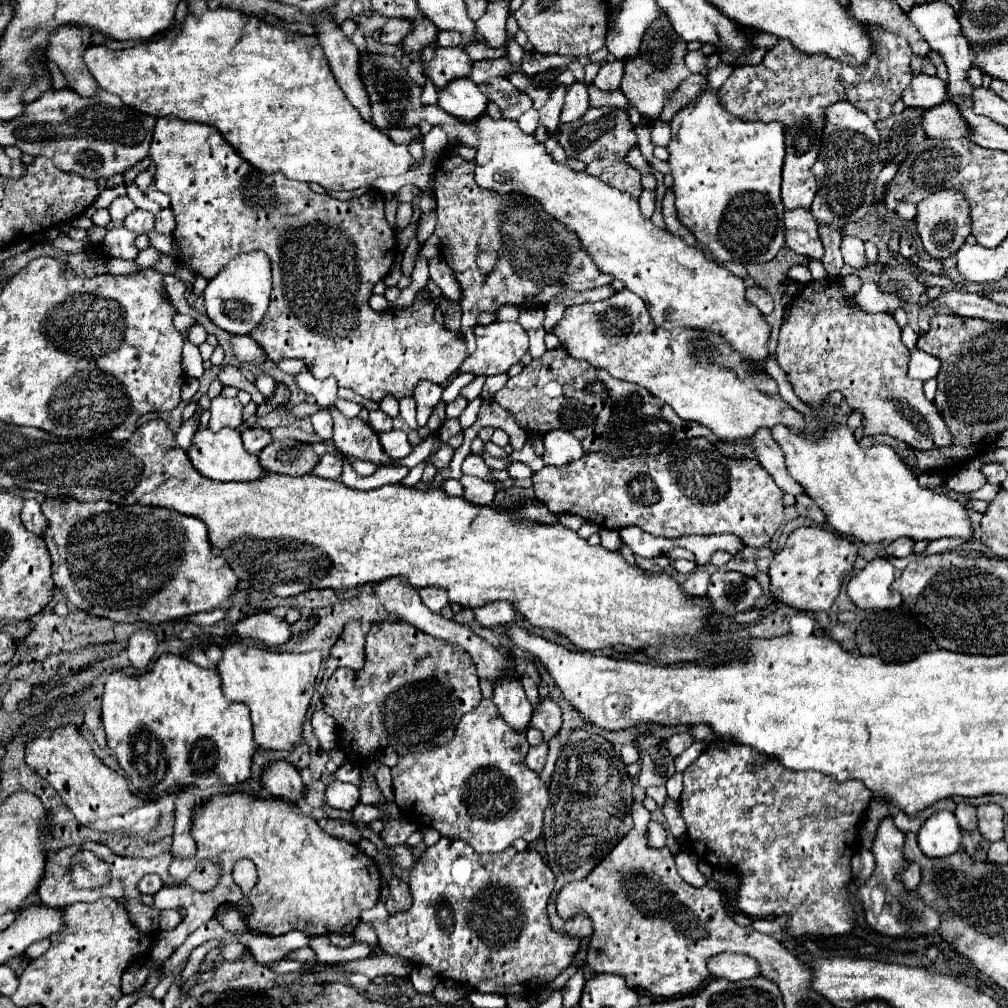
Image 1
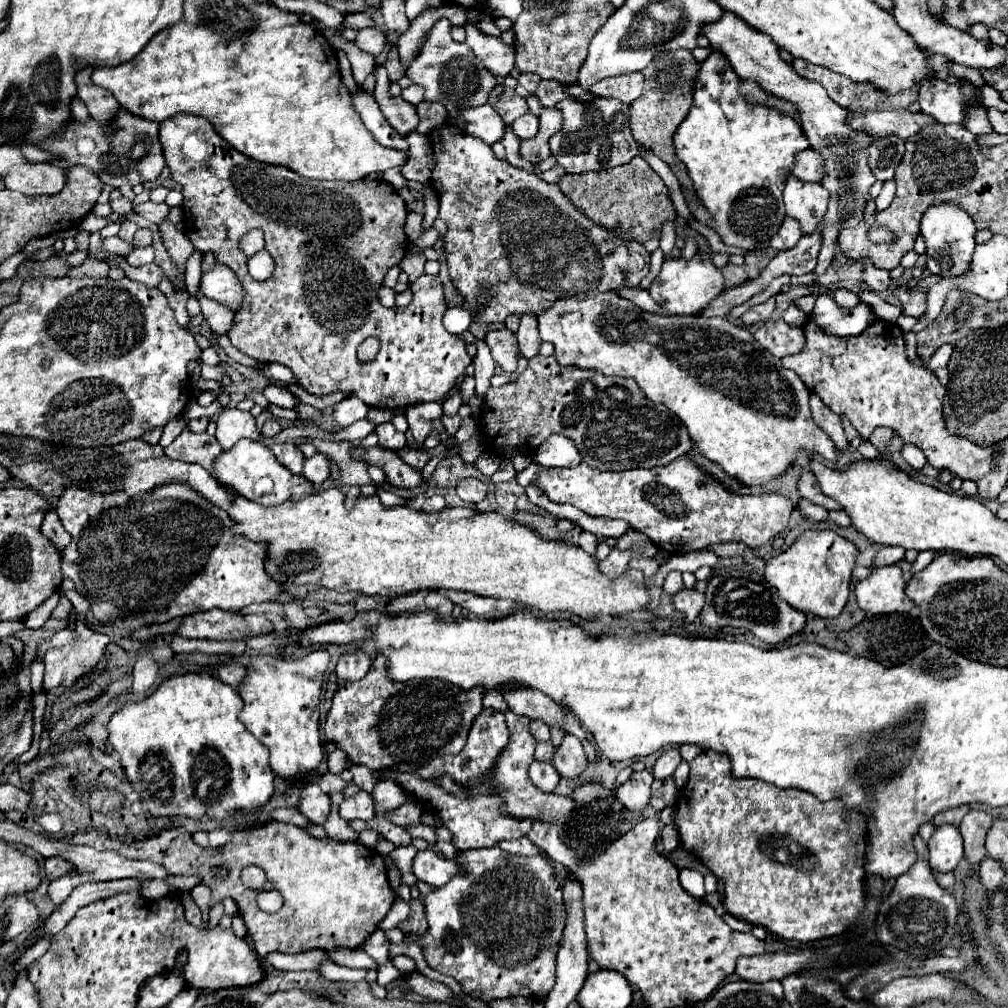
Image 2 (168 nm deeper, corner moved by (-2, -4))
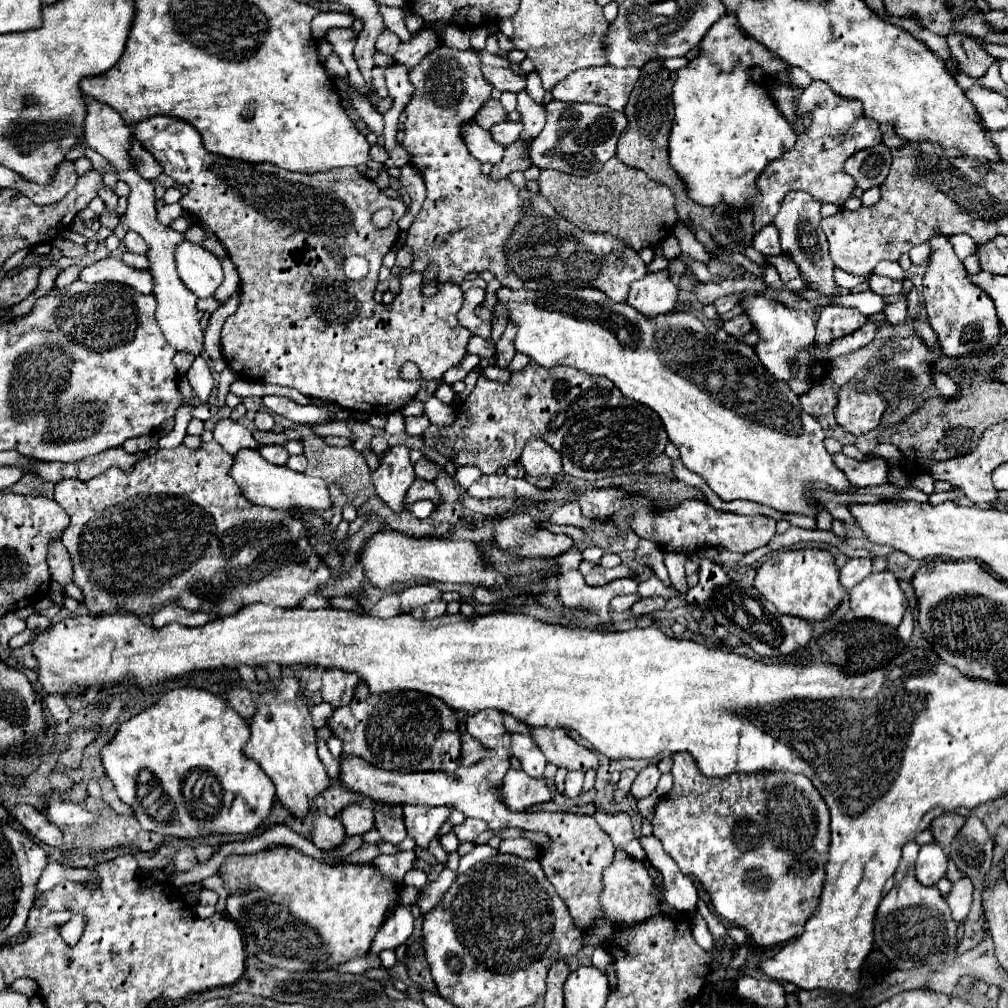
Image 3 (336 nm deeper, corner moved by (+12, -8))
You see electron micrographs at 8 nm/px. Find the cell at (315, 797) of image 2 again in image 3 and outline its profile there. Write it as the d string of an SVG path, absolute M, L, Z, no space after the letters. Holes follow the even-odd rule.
M317 810L313 818L313 828L311 828L311 842L317 848L329 852L335 846L339 846L343 838L345 838L345 830L341 822L335 816L327 816L323 810Z

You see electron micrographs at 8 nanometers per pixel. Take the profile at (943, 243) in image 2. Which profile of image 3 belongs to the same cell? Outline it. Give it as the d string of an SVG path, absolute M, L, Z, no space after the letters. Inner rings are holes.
M935 232L927 244L931 246L931 256L927 260L927 272L923 276L923 300L929 316L929 324L937 334L939 348L943 354L953 356L953 348L993 348L999 340L999 318L993 308L993 300L975 286L963 266L955 256L951 238Z

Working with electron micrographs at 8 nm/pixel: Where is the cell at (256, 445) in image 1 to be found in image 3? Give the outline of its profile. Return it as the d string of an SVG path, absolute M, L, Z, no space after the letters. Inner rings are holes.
M257 412L253 424L255 424L257 430L265 430L267 432L267 430L273 428L273 416L269 412Z

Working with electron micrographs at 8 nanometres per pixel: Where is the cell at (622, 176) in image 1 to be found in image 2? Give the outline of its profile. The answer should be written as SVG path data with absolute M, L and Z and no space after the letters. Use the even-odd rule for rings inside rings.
M635 156L631 162L609 168L603 172L587 172L587 174L563 174L559 180L561 192L579 208L589 220L607 230L623 230L637 242L647 242L653 234L661 236L661 228L665 222L675 222L677 212L673 212L673 202L669 198L669 190L659 174L641 158Z

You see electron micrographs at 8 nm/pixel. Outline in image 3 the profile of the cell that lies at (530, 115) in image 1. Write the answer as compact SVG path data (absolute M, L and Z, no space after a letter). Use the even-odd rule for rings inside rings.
M501 122L501 124L495 124L491 128L493 138L503 146L513 144L521 136L521 132L523 132L523 124L521 122Z

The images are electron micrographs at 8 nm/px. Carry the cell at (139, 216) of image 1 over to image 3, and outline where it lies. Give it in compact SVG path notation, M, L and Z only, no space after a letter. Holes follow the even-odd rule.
M127 232L125 238L123 238L123 244L127 248L127 252L135 252L135 254L145 254L147 248L145 248L145 240L141 240L141 236L137 232Z

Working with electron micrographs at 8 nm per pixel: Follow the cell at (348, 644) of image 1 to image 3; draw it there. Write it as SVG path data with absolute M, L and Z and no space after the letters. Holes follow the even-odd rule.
M327 668L323 672L323 686L321 686L323 700L329 702L333 708L349 704L357 682L359 676L355 672L341 672L339 668Z

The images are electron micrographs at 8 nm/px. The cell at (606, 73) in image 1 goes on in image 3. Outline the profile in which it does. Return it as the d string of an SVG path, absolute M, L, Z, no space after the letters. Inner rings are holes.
M593 66L585 70L571 72L565 80L561 80L553 90L553 98L561 102L591 102L591 104L603 104L613 110L623 110L629 94L633 90L633 84L639 78L637 68L613 68L613 66Z

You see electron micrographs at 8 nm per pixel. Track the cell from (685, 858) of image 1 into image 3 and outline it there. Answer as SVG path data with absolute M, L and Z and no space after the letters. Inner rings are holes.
M641 836L639 842L647 854L647 860L663 874L665 900L683 914L693 912L697 904L697 888L693 880L679 872L677 864L669 854L665 854L660 840L655 836Z

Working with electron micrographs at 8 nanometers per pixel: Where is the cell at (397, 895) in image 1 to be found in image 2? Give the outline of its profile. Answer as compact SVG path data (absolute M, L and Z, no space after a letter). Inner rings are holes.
M411 900L411 914L407 920L403 920L397 928L405 934L415 934L421 936L423 932L427 932L427 918L425 918L425 908L421 900Z

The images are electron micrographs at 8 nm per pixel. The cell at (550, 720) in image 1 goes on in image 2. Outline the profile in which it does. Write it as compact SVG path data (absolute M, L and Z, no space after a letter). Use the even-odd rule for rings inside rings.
M565 734L561 748L555 750L555 762L553 764L563 778L569 778L569 780L579 778L587 770L587 764L589 764L581 740L577 736Z

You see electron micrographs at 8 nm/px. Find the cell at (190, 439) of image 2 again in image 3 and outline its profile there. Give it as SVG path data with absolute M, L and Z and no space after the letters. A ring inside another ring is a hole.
M217 442L201 444L195 450L181 444L173 450L157 450L157 454L151 454L145 460L141 460L139 464L135 464L131 470L131 482L129 482L129 474L125 476L119 468L109 468L107 472L103 472L101 476L97 476L93 480L81 482L81 480L69 478L69 480L61 480L55 486L53 498L69 516L69 526L63 530L61 540L63 540L65 548L71 556L71 562L73 562L73 582L81 588L81 592L85 596L85 606L89 608L91 614L127 612L127 614L135 614L137 618L143 620L145 616L153 616L155 612L159 612L165 604L177 604L187 610L199 610L199 612L217 614L217 616L237 614L241 608L245 608L249 604L257 604L257 602L291 608L291 606L297 606L309 592L317 590L319 584L329 580L331 574L329 574L327 566L323 564L323 560L319 558L319 554L315 552L315 548L309 544L309 540L305 540L305 532L301 532L301 524L297 524L297 520L289 520L289 516L285 516L285 512L281 512L281 510L249 504L249 500L245 500L245 496L241 496L241 492L233 484L233 480L229 480L231 464L233 464L233 456L227 454Z

